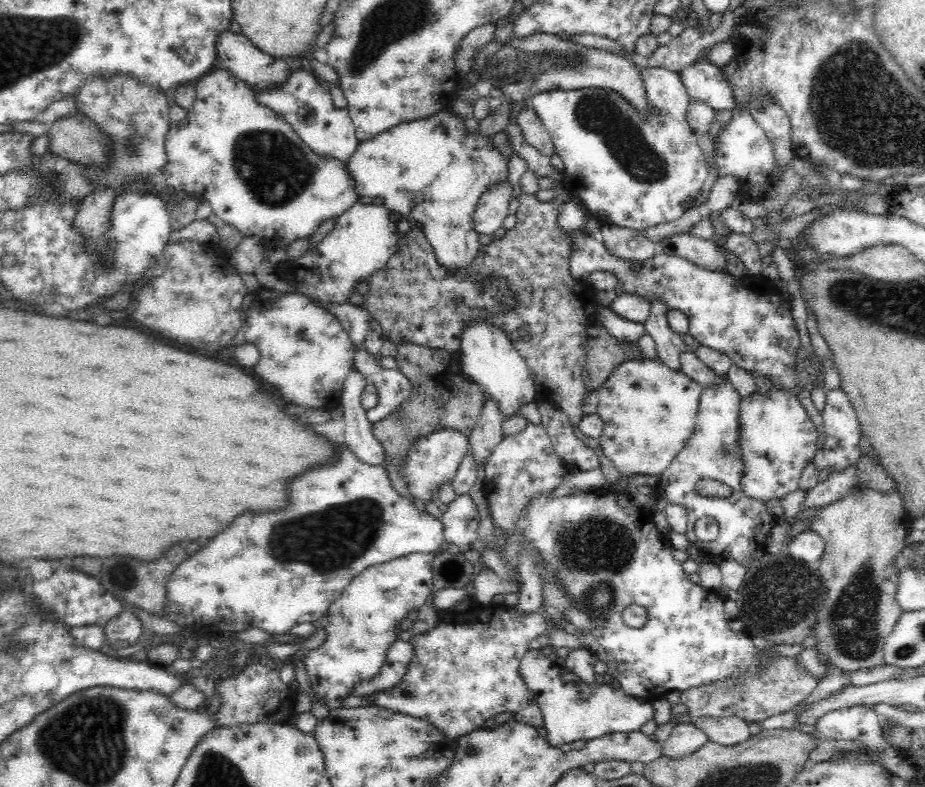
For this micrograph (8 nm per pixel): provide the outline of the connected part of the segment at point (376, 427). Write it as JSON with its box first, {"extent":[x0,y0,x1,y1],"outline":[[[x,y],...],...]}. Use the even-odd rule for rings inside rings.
{"extent":[373,343,484,467],"outline":[[[397,343],[395,359],[397,368],[408,377],[409,382],[415,386],[415,391],[386,418],[373,423],[373,433],[384,447],[387,460],[403,467],[408,449],[416,436],[426,436],[438,429],[454,429],[468,437],[476,426],[484,397],[479,384],[463,374],[456,354],[449,353],[446,349]]]}

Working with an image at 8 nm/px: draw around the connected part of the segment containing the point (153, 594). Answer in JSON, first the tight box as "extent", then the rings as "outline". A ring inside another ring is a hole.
{"extent":[98,546,186,615],"outline":[[[172,546],[154,564],[136,562],[136,560],[124,558],[124,556],[106,558],[102,562],[102,572],[100,572],[98,582],[115,600],[128,603],[150,615],[161,615],[164,614],[166,604],[168,604],[168,582],[170,582],[168,578],[182,560],[186,560],[186,552],[180,546]]]}

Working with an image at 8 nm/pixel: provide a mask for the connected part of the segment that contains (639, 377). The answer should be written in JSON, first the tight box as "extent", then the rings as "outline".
{"extent":[597,358,703,494],"outline":[[[658,358],[629,360],[614,369],[610,378],[600,388],[597,415],[604,421],[604,430],[599,441],[604,454],[618,469],[618,478],[614,480],[613,490],[630,494],[628,482],[633,476],[662,474],[674,460],[674,457],[686,446],[694,434],[695,420],[698,414],[703,386],[690,379],[680,368],[672,370]]]}

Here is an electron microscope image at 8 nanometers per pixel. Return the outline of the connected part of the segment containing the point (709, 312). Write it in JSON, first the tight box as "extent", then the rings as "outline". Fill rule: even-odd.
{"extent":[568,234,802,397],"outline":[[[576,234],[574,241],[576,242],[571,250],[568,272],[576,281],[586,283],[589,274],[596,271],[606,271],[615,274],[621,284],[624,284],[623,292],[639,294],[645,298],[646,302],[650,296],[663,298],[669,310],[677,308],[689,316],[689,333],[701,345],[712,350],[719,350],[722,354],[731,358],[733,364],[738,368],[750,373],[754,380],[757,377],[766,377],[772,383],[774,389],[788,391],[788,393],[798,397],[799,389],[802,388],[799,385],[800,380],[797,371],[797,357],[799,350],[802,349],[800,335],[792,318],[790,305],[780,292],[742,286],[741,281],[733,277],[730,272],[700,269],[678,256],[664,253],[647,260],[644,266],[632,269],[630,263],[614,257],[608,249],[604,249],[602,243],[592,240],[590,236]]]}

